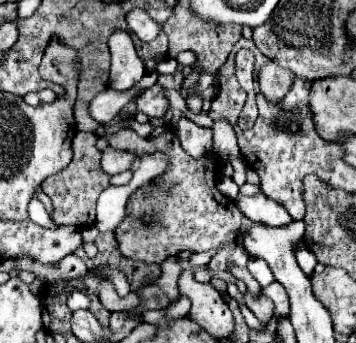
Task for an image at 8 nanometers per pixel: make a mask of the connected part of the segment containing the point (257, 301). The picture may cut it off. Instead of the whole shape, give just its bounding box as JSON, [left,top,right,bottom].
[244,292,274,324]

